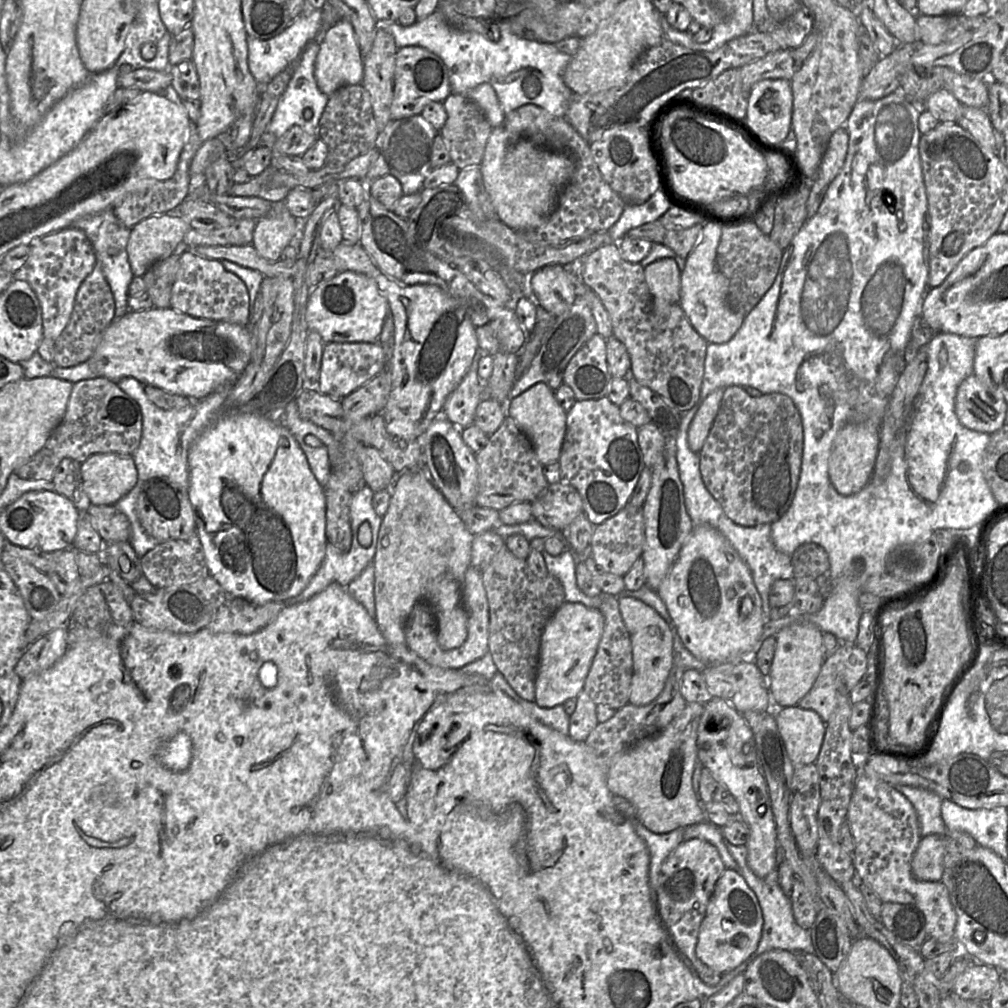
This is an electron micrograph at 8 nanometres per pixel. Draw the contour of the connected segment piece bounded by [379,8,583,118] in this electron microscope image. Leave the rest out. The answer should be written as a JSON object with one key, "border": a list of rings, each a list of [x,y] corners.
{"border":[[[438,8],[428,17],[417,20],[411,26],[402,26],[398,22],[379,23],[393,37],[397,49],[407,46],[419,46],[440,57],[448,69],[451,94],[467,95],[471,89],[479,84],[489,83],[494,88],[506,115],[523,105],[533,104],[545,109],[554,116],[566,118],[568,104],[574,93],[565,85],[562,75],[571,56],[577,52],[583,38],[571,36],[555,44],[544,43],[516,35],[511,31],[510,24],[499,24],[499,39],[498,41],[492,41],[478,32],[461,32],[451,29],[444,22]]]}

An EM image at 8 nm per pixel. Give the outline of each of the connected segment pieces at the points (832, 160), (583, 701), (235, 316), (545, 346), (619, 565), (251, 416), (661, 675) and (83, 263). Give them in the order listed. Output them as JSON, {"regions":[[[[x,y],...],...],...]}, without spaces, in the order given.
{"regions":[[[[845,127],[838,128],[831,135],[819,165],[816,180],[820,180],[826,184],[834,180],[844,165],[848,143],[849,134]]],[[[581,692],[576,708],[570,715],[568,735],[574,741],[583,742],[599,723],[596,713],[597,704],[586,692]]],[[[186,250],[179,257],[179,269],[171,292],[170,308],[177,312],[214,321],[250,324],[249,292],[245,283],[227,271],[218,260]]],[[[577,296],[571,308],[558,316],[543,336],[541,346],[525,372],[515,380],[510,392],[512,400],[537,383],[545,383],[553,391],[563,383],[564,371],[576,352],[596,334],[597,325],[588,302]]],[[[626,504],[616,515],[595,526],[590,555],[598,570],[624,576],[641,557],[645,542],[643,508]]],[[[244,410],[220,413],[192,443],[188,466],[188,495],[209,574],[231,594],[258,605],[300,594],[325,556],[326,499],[291,432],[265,415]]],[[[617,596],[623,622],[629,632],[633,654],[633,676],[629,703],[651,703],[662,692],[674,662],[674,637],[670,625],[650,605],[633,596]]],[[[68,227],[35,239],[23,268],[23,277],[35,292],[41,306],[43,336],[57,340],[69,323],[81,283],[96,265],[96,257],[85,233]]]]}

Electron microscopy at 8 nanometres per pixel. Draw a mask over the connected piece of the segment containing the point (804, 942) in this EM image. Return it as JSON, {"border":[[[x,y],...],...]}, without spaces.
{"border":[[[726,842],[726,847],[739,867],[738,873],[745,879],[748,886],[757,896],[758,902],[762,909],[763,927],[762,934],[756,950],[744,960],[735,969],[725,972],[721,975],[719,981],[719,991],[724,988],[734,977],[744,973],[748,965],[760,954],[772,950],[780,949],[790,952],[805,952],[815,954],[815,949],[812,945],[812,939],[809,929],[800,927],[793,916],[792,903],[790,898],[785,895],[778,884],[778,872],[772,871],[767,877],[759,878],[756,876],[747,864],[747,847],[746,845],[736,846]]]}

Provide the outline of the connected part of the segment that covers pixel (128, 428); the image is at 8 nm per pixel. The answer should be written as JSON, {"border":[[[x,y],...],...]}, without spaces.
{"border":[[[104,377],[73,384],[63,420],[46,445],[16,473],[27,480],[52,481],[63,459],[82,463],[92,455],[117,453],[132,455],[142,437],[142,413],[138,403],[122,391],[118,384]]]}

